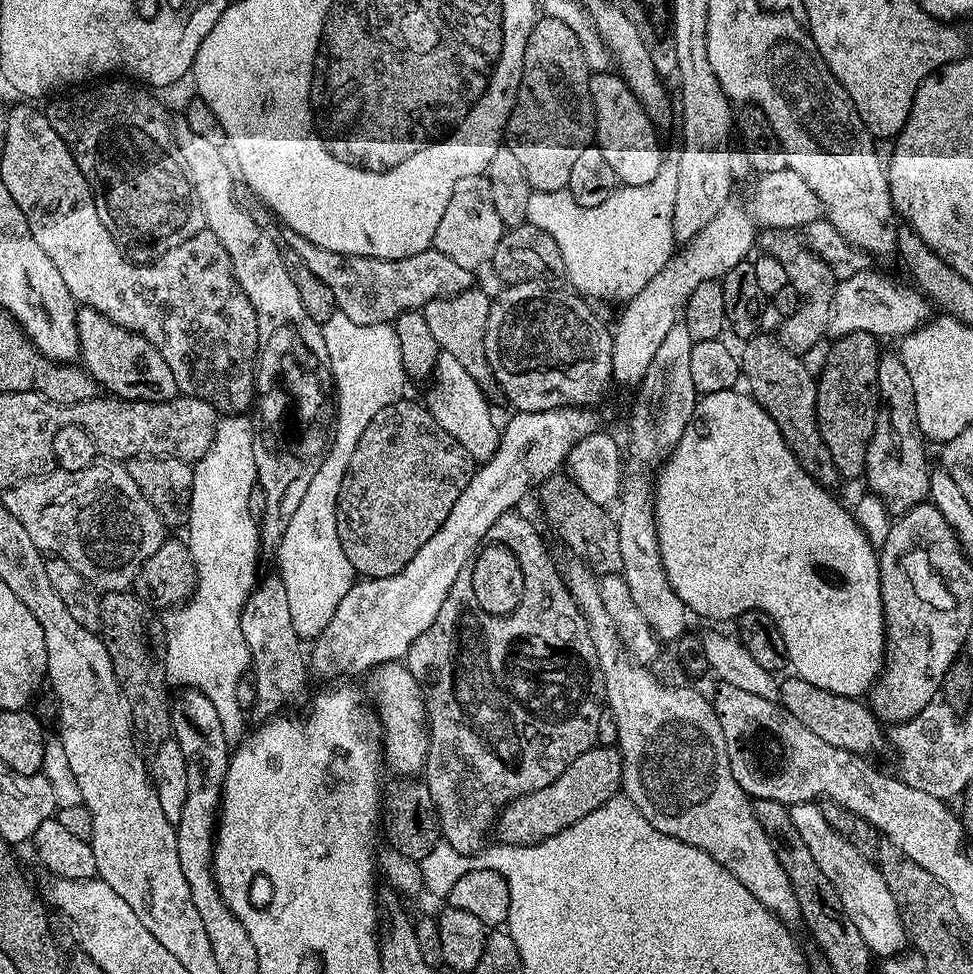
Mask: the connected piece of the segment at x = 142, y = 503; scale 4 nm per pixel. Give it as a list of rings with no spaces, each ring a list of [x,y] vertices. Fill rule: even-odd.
[[[100,458],[82,470],[53,470],[43,476],[34,476],[18,482],[13,488],[3,489],[2,502],[6,510],[22,522],[22,530],[30,534],[30,542],[34,542],[39,552],[70,562],[70,566],[74,566],[74,570],[78,570],[78,574],[82,574],[82,578],[101,593],[131,589],[146,558],[150,558],[150,554],[154,554],[154,550],[158,550],[166,539],[164,519],[158,510],[154,510],[142,490],[138,490],[138,482],[130,478],[127,467],[115,460]]]

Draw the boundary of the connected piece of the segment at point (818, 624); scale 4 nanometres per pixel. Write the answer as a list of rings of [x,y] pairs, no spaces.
[[[718,390],[714,394],[701,395],[697,399],[691,422],[684,427],[678,446],[672,451],[671,457],[663,461],[661,468],[664,469],[654,476],[658,546],[666,578],[670,578],[670,586],[678,594],[678,598],[682,598],[689,613],[696,615],[697,612],[708,620],[732,622],[744,612],[765,612],[770,618],[774,618],[778,630],[782,630],[782,639],[786,641],[788,651],[788,663],[794,669],[795,675],[821,690],[830,690],[830,694],[860,698],[863,697],[863,692],[864,695],[871,693],[872,685],[884,670],[886,651],[886,629],[880,589],[880,557],[877,549],[868,541],[851,511],[847,507],[843,508],[828,493],[831,491],[814,479],[800,465],[798,458],[794,458],[778,426],[772,421],[770,414],[762,410],[758,401],[744,390]]]

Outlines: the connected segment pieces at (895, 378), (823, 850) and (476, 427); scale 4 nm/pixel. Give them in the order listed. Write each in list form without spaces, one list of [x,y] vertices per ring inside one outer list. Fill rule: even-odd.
[[[898,354],[881,355],[878,362],[878,390],[880,409],[876,412],[874,434],[866,450],[863,479],[868,480],[867,491],[878,497],[889,512],[903,514],[928,500],[930,467],[928,456],[924,453],[926,440],[916,424],[918,410],[914,402],[914,382],[910,382],[910,370],[906,370]]]
[[[819,803],[793,804],[790,811],[794,826],[798,826],[798,834],[802,834],[802,842],[806,842],[806,847],[814,857],[814,862],[818,862],[822,874],[826,874],[834,890],[838,890],[838,898],[850,922],[858,926],[858,934],[866,938],[866,946],[870,946],[870,950],[880,958],[895,958],[901,955],[910,937],[894,902],[894,894],[890,894],[890,886],[886,886],[886,878],[882,878],[879,867],[871,859],[854,850],[850,842],[830,828],[823,818]]]
[[[441,351],[439,360],[434,369],[436,385],[428,392],[426,407],[432,417],[450,434],[450,438],[457,440],[472,456],[473,461],[483,462],[491,459],[496,448],[500,445],[501,429],[496,428],[496,420],[492,417],[492,408],[484,397],[485,389],[475,380],[470,378],[466,370],[462,370],[462,362],[446,351]]]

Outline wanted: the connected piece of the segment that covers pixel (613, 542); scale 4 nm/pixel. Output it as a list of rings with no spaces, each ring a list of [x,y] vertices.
[[[555,472],[539,481],[540,508],[548,524],[564,539],[577,561],[583,562],[600,576],[614,576],[622,570],[622,549],[618,543],[618,530],[613,513],[607,507],[592,502],[572,481],[571,475]]]

